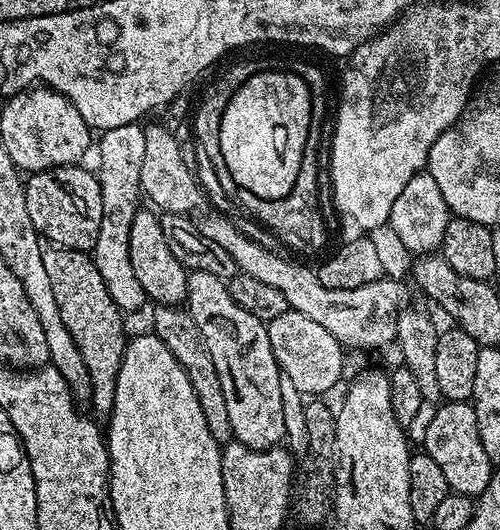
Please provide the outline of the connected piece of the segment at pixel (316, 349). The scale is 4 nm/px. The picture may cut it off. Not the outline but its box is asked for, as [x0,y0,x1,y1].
[268,310,346,398]

